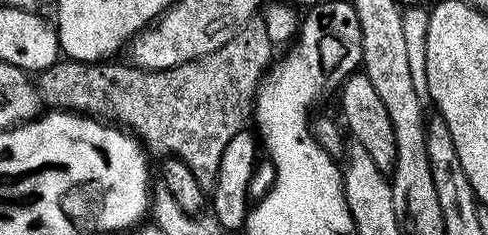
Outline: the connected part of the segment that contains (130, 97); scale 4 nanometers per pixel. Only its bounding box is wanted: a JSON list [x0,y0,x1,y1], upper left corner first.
[37,28,276,192]

